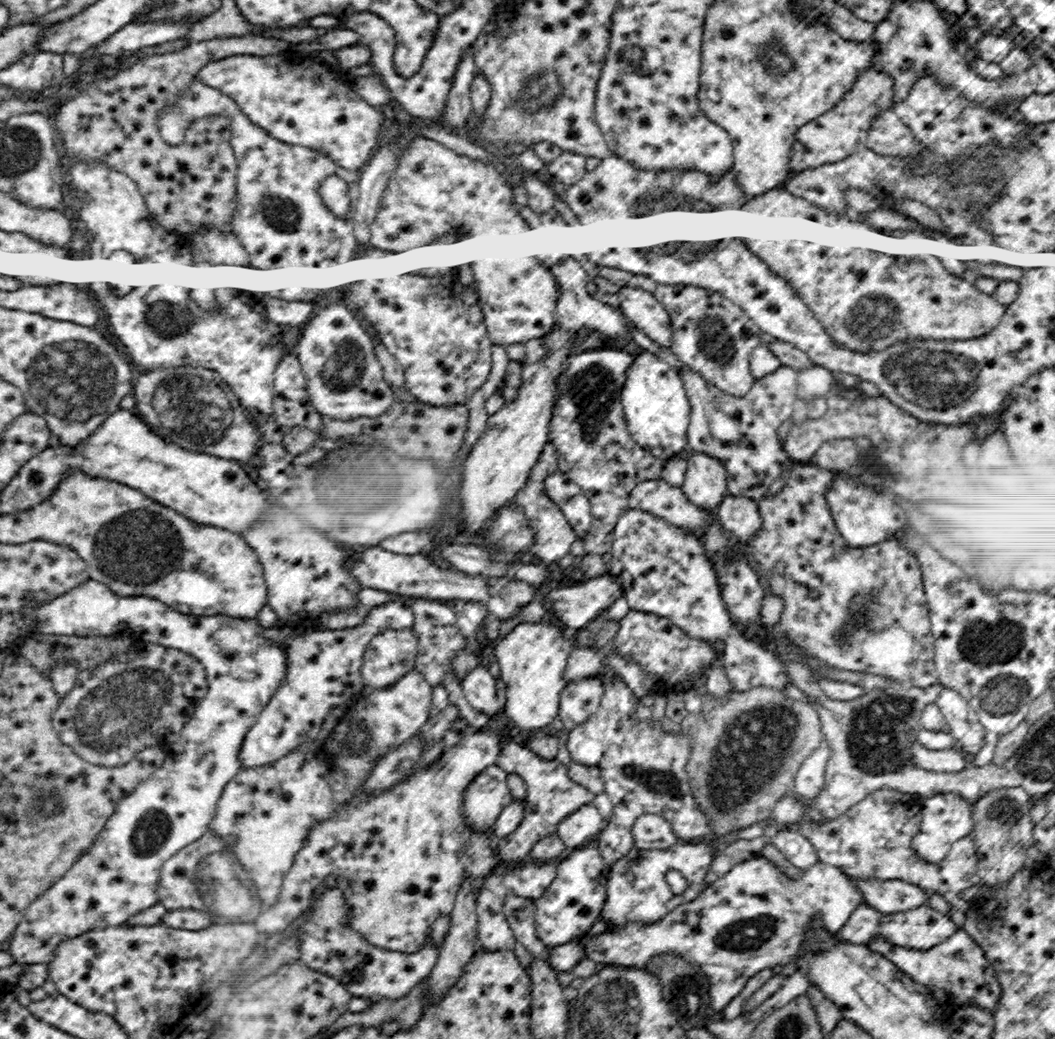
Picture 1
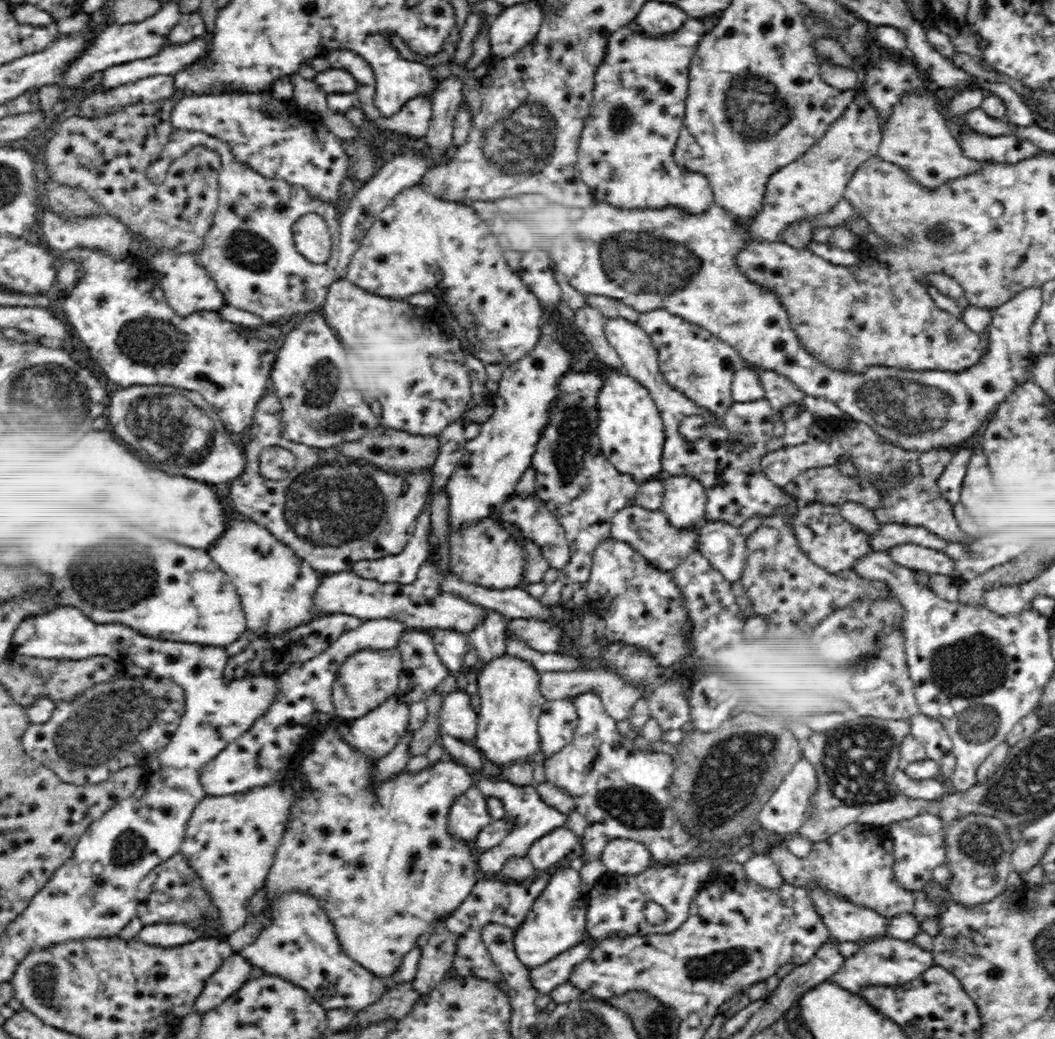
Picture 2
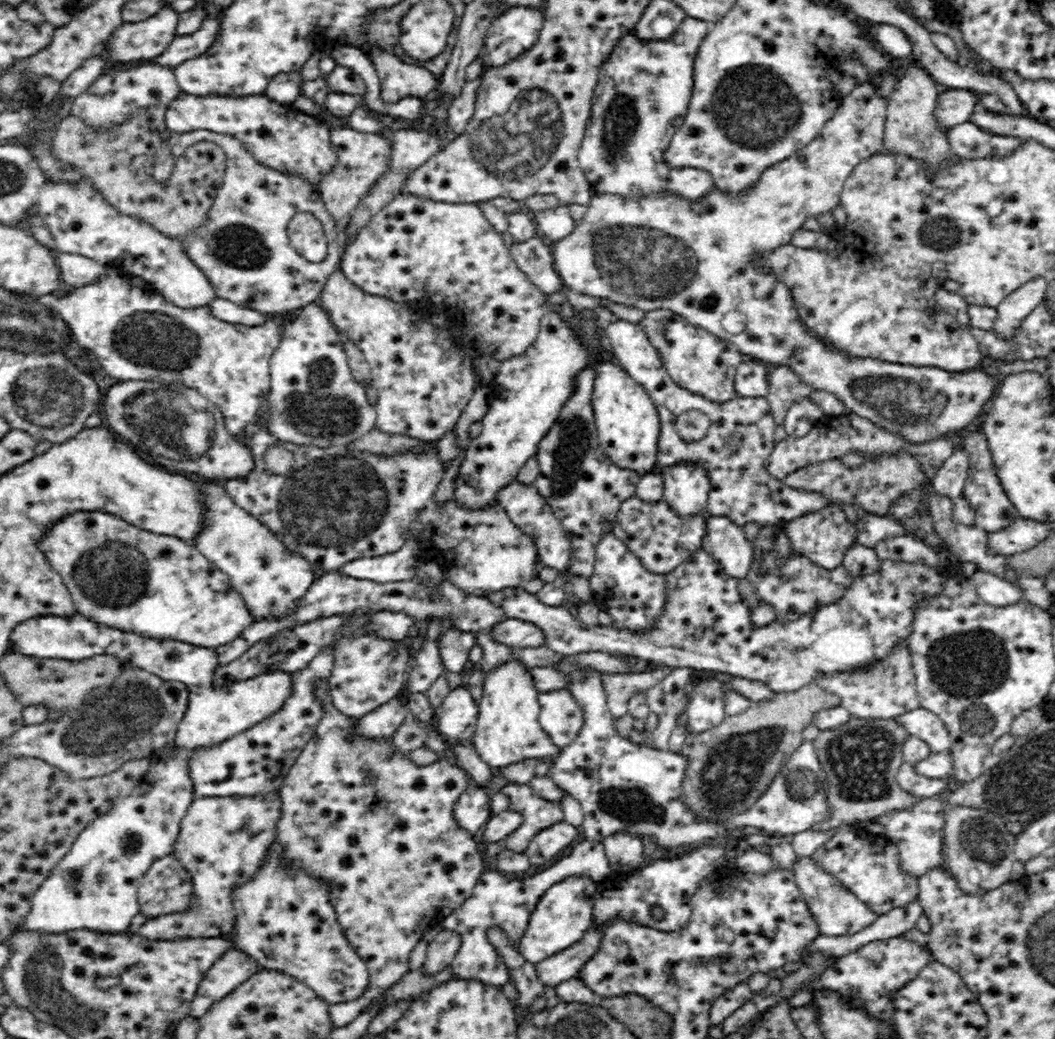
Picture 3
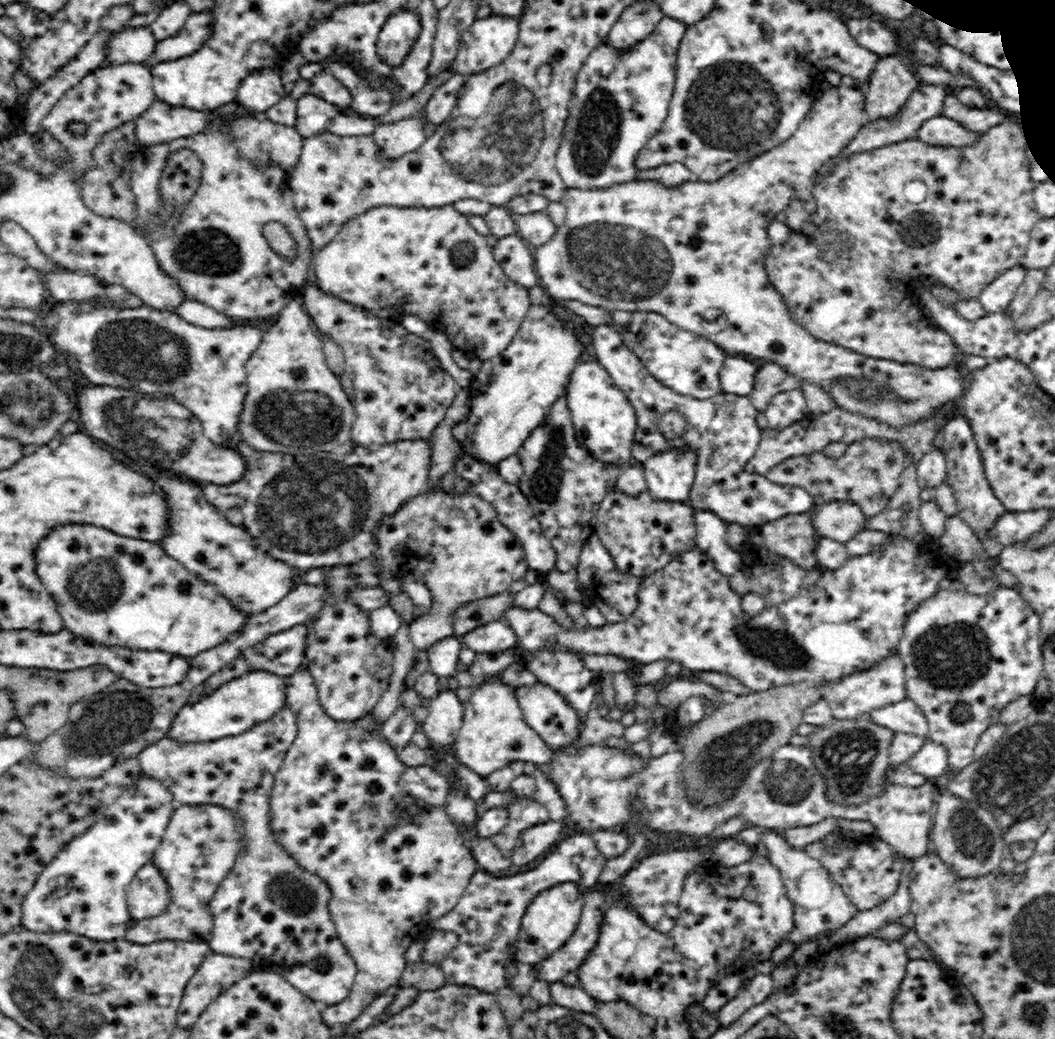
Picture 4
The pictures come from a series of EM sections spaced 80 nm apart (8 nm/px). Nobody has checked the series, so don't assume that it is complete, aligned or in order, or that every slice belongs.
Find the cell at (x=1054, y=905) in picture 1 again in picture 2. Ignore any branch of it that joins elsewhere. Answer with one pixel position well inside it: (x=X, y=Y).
(x=1013, y=956)

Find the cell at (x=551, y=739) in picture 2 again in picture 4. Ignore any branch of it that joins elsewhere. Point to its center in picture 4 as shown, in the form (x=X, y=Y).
(x=544, y=710)

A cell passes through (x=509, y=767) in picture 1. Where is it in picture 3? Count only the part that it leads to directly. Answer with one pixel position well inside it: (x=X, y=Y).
(x=537, y=814)

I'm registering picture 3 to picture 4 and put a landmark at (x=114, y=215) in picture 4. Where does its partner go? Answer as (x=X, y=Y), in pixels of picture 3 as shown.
(x=136, y=205)

